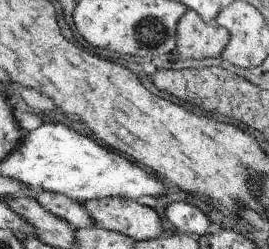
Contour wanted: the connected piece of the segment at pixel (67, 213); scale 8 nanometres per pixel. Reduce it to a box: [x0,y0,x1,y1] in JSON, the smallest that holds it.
[34,191,94,229]

